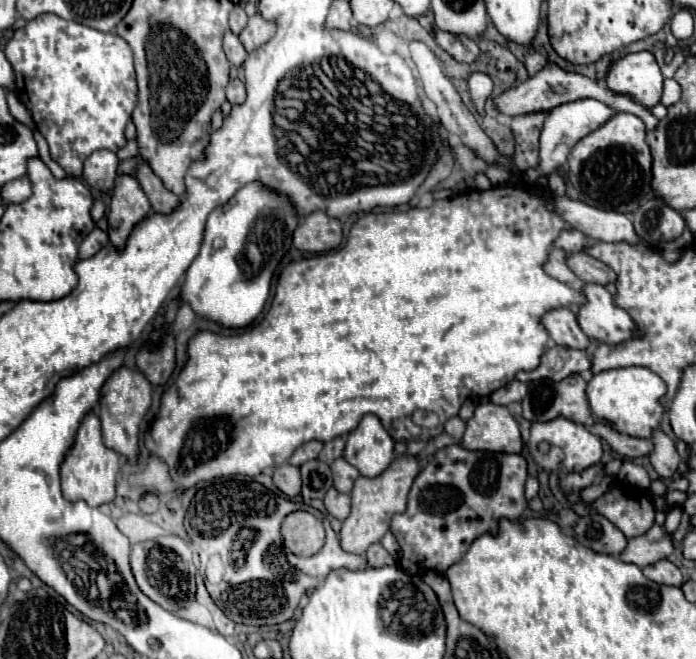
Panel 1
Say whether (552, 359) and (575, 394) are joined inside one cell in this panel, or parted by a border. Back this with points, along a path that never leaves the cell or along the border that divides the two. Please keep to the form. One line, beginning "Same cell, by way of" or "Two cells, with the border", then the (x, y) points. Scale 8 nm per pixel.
Two cells, with the border (527, 384), (530, 381), (537, 381), (540, 379), (549, 379), (554, 380), (555, 382), (562, 382), (565, 378), (568, 378), (573, 374), (583, 375)

